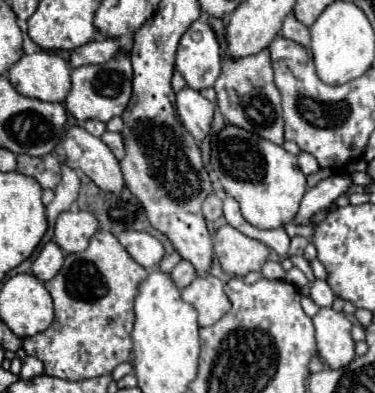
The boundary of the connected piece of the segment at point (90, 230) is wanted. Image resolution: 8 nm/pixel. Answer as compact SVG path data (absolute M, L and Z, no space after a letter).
M65 211L57 217L53 241L65 253L81 253L87 249L91 235L99 229L99 223L89 211Z

